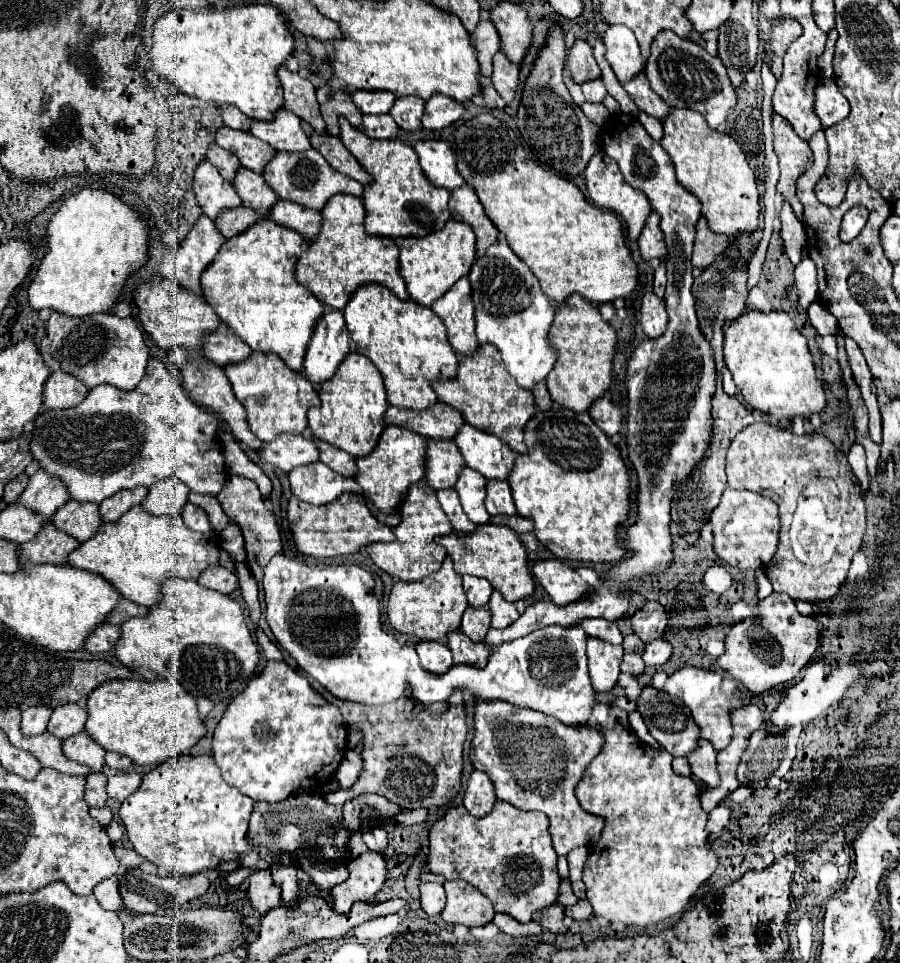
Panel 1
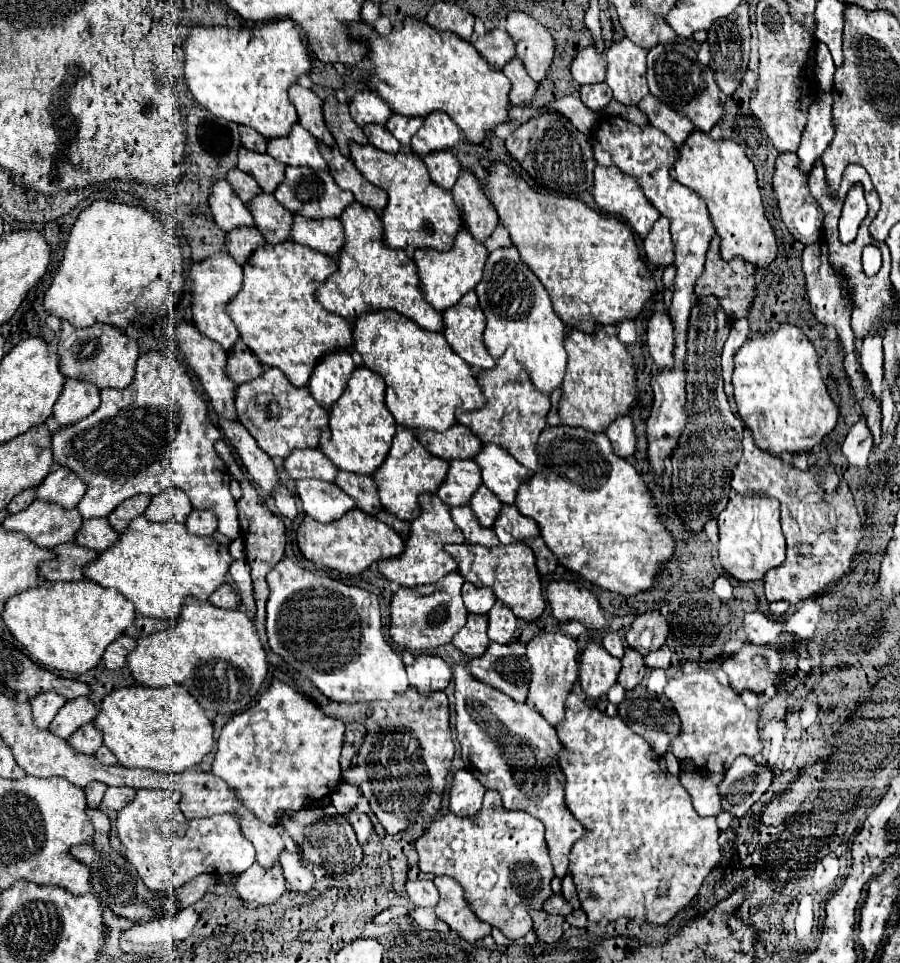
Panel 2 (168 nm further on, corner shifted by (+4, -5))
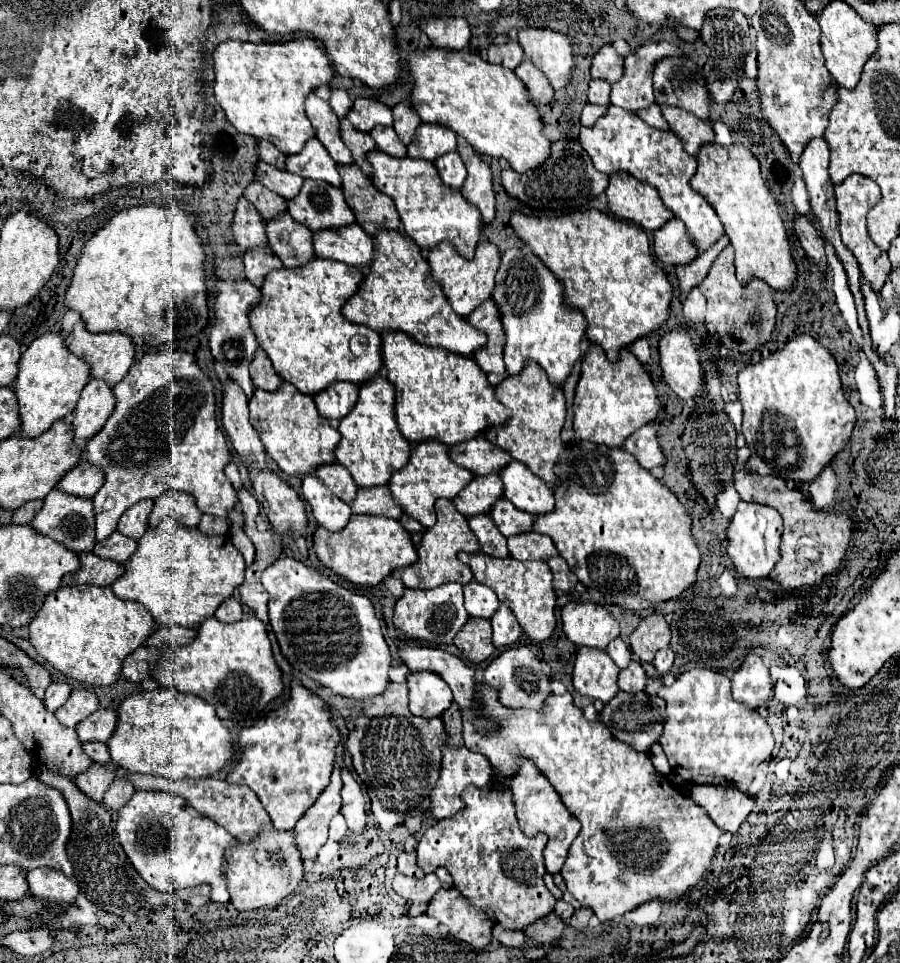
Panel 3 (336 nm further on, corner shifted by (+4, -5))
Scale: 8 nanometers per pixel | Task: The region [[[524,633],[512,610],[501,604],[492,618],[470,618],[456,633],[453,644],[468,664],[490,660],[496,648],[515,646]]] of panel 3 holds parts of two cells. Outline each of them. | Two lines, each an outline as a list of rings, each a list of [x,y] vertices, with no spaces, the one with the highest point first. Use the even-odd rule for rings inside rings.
[[[501,604],[496,613],[489,618],[493,629],[492,640],[495,648],[515,646],[523,638],[524,633],[512,610]]]
[[[471,617],[456,633],[453,644],[461,651],[462,659],[473,666],[491,659],[496,650],[492,636],[490,619]]]

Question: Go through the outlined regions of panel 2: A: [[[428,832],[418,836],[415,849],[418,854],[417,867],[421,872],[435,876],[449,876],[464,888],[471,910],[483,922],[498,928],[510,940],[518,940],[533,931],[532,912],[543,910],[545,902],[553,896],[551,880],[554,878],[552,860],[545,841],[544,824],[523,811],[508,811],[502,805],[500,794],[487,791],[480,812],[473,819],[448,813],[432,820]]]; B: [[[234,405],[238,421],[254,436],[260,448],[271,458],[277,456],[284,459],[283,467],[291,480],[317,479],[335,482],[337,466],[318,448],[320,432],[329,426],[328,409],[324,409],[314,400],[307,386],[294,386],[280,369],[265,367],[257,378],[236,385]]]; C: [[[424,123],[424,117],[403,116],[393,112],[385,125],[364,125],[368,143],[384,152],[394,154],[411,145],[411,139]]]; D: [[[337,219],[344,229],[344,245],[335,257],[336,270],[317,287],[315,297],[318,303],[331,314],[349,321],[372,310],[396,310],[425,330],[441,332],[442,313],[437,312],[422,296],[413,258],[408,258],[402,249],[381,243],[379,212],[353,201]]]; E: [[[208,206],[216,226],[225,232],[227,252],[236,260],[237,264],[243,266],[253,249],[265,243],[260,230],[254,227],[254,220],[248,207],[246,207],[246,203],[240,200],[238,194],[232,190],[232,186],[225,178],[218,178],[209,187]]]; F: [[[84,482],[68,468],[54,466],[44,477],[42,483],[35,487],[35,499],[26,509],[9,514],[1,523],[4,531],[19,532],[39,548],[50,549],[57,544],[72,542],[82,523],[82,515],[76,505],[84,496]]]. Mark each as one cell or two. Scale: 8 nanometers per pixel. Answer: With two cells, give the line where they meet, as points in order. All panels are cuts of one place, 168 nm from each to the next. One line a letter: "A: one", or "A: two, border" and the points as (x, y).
A: one
B: two, border (317, 447), (295, 447), (283, 458)
C: two, border (385, 124), (385, 127), (402, 147)
D: one
E: two, border (253, 227), (237, 225), (225, 232)
F: two, border (35, 499), (42, 499), (66, 509), (75, 508)

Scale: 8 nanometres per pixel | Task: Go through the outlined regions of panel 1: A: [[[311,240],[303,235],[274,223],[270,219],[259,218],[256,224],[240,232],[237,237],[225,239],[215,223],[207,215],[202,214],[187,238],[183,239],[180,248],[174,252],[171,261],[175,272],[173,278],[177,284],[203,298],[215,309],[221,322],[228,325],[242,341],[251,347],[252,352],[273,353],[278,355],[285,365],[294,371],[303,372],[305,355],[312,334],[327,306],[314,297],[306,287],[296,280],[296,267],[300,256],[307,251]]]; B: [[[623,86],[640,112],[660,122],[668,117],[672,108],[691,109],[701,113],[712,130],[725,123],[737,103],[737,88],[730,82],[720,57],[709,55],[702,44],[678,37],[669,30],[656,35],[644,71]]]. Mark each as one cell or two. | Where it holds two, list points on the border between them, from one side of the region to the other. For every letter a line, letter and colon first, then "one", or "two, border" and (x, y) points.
A: two, border (227, 240), (219, 248), (212, 262), (201, 273), (200, 283), (204, 298)
B: two, border (643, 71), (649, 86), (672, 107)

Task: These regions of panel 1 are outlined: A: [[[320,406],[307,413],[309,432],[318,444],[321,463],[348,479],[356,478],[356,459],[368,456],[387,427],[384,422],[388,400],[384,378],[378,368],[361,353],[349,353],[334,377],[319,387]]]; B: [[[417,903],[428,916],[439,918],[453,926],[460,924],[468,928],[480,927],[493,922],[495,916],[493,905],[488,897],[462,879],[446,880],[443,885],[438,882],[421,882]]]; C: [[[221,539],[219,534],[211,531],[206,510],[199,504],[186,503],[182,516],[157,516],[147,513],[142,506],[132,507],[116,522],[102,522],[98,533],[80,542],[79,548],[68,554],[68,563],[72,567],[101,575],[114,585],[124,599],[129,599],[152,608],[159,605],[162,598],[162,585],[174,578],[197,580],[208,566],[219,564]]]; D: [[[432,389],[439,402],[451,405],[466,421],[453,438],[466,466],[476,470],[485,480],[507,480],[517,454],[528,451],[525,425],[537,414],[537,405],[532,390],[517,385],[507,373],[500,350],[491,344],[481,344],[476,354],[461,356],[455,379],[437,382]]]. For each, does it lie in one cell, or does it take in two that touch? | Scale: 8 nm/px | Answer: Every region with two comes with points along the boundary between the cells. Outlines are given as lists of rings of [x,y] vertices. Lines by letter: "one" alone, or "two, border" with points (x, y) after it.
A: two, border (315, 439), (324, 440), (356, 458)
B: two, border (443, 885), (446, 901), (439, 918)
C: two, border (182, 516), (183, 522), (189, 528), (199, 532), (210, 531)
D: two, border (466, 423), (497, 436), (516, 454)

